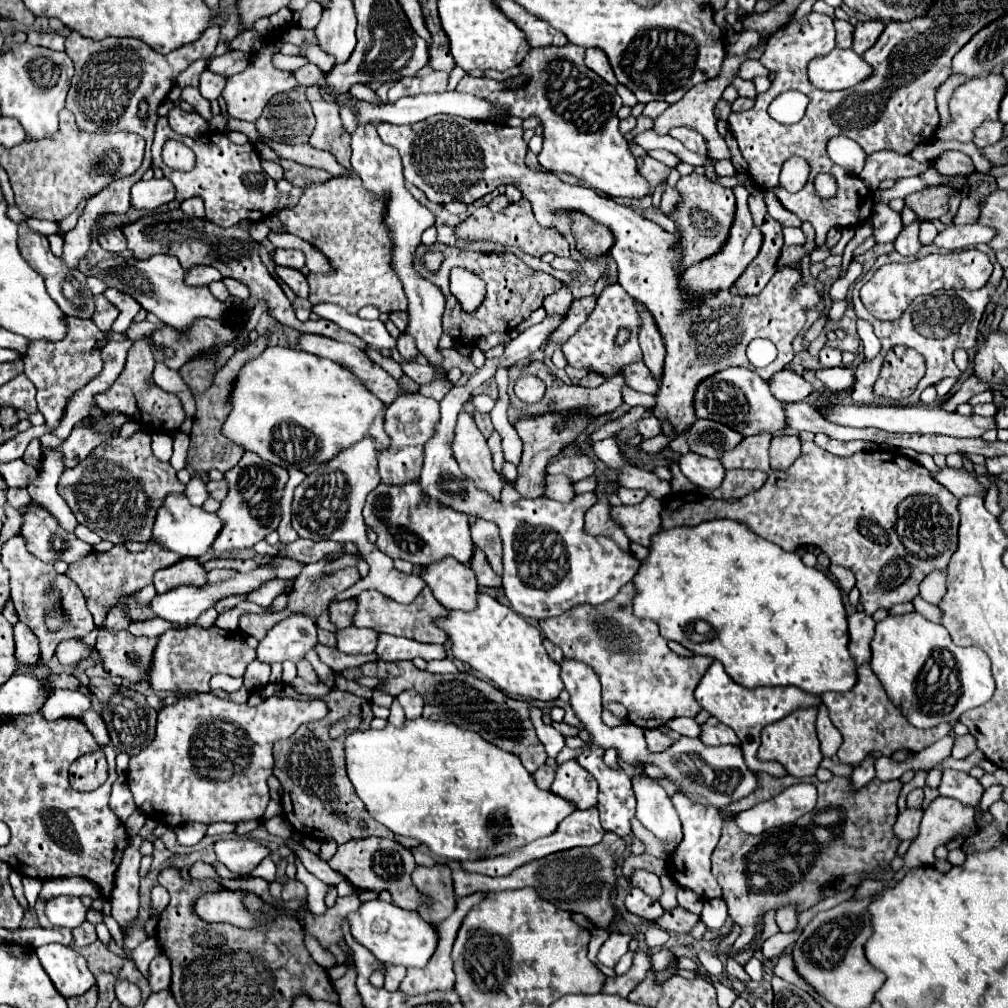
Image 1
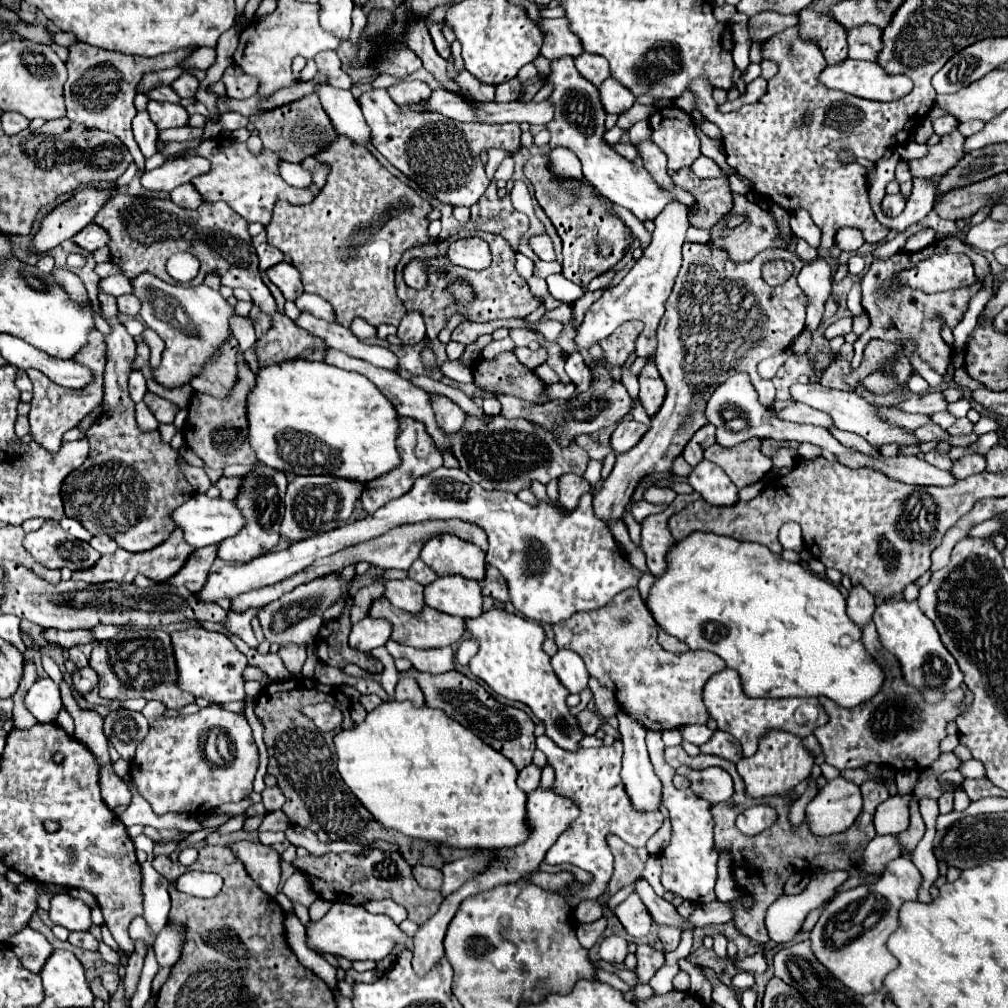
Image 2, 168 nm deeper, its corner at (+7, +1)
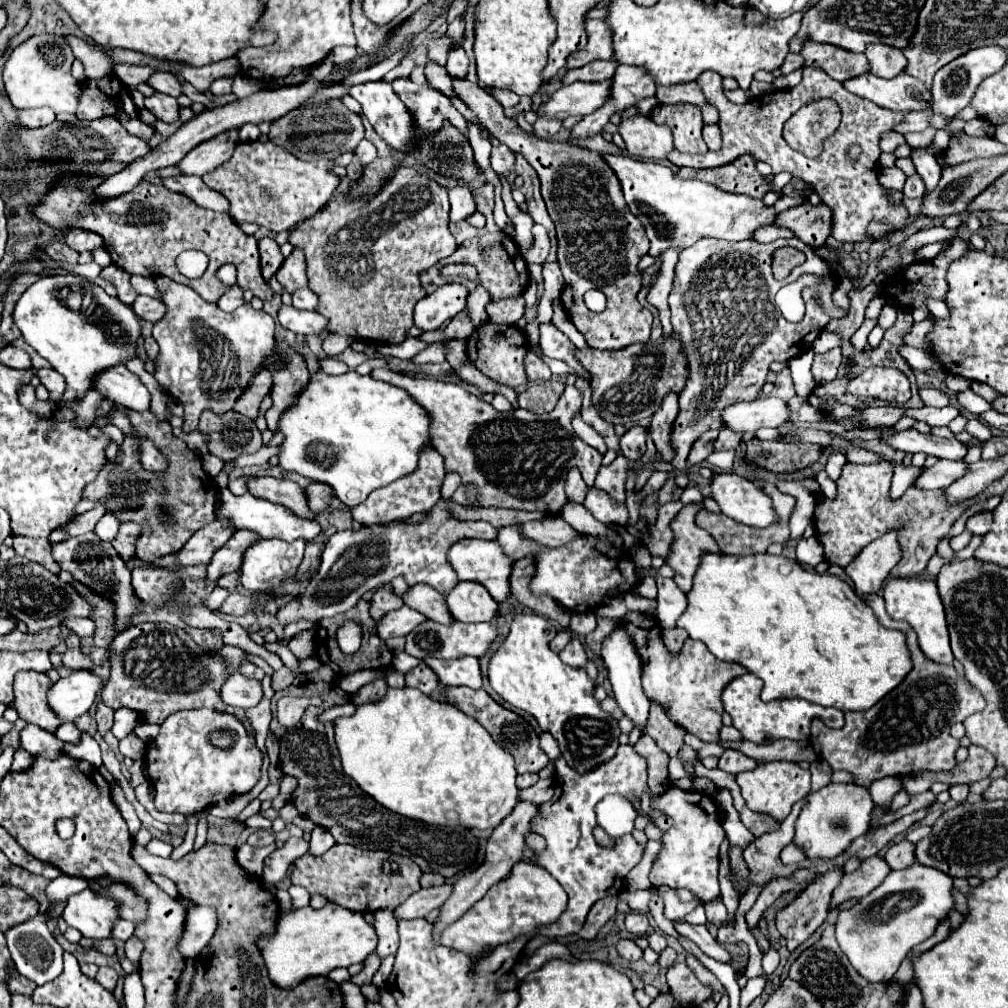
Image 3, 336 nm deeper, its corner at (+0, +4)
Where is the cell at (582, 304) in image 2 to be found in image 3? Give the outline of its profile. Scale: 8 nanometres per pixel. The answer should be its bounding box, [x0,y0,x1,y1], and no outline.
[452,78,654,350]

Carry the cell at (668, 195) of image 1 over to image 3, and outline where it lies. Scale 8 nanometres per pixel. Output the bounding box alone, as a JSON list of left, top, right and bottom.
[618,114,674,160]

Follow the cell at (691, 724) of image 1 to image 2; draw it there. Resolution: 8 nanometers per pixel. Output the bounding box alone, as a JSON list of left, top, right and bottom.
[679,725,713,745]

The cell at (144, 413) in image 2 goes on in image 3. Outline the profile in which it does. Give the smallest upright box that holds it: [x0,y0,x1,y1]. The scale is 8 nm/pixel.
[94,366,150,412]

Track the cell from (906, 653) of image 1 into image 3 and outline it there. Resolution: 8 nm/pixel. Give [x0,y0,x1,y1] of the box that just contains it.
[882,576,954,664]

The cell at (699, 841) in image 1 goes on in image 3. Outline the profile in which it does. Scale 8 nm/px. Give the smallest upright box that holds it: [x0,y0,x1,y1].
[650,788,724,900]

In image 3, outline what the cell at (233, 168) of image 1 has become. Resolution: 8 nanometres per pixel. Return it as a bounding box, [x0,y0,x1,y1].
[204,142,340,232]

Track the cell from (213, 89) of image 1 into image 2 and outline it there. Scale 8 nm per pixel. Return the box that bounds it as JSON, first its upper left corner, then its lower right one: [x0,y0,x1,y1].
[173,73,199,97]

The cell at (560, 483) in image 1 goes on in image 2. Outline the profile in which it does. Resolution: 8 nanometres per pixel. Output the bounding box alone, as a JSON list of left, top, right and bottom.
[557,473,591,509]

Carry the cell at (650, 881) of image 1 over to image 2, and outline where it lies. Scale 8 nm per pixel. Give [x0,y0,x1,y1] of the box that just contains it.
[635,877,689,929]

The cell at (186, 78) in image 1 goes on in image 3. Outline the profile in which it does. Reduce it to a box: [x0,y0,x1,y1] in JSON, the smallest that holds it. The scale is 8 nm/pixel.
[114,64,154,90]

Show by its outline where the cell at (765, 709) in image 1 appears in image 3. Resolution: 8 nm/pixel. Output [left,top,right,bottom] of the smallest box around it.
[722,674,844,744]

